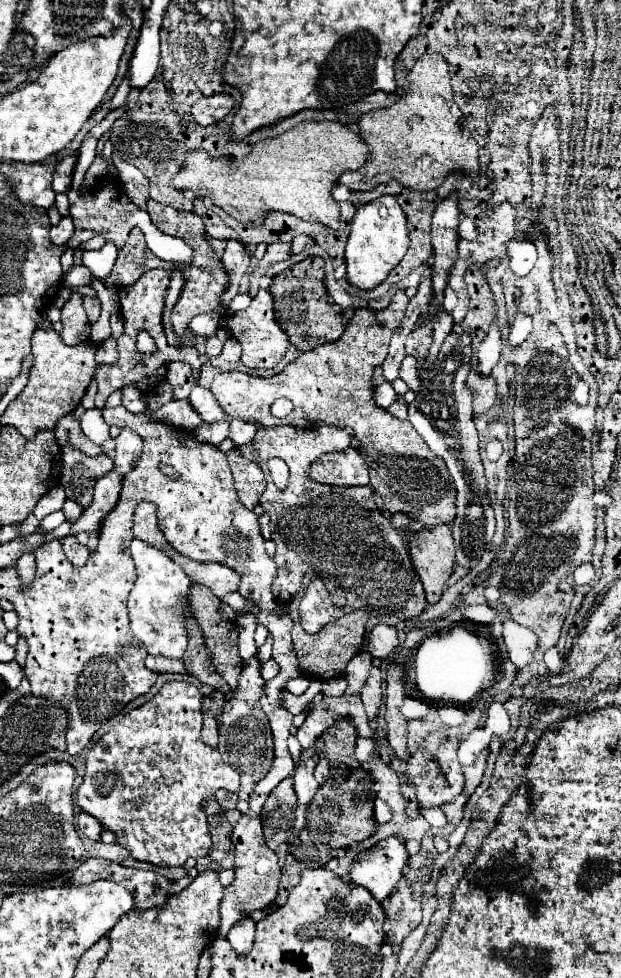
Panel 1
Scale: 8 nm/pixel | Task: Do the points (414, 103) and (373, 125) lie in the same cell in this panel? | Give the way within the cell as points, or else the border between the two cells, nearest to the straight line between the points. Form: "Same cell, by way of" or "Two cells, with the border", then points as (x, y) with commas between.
Same cell, by way of (396, 122)

